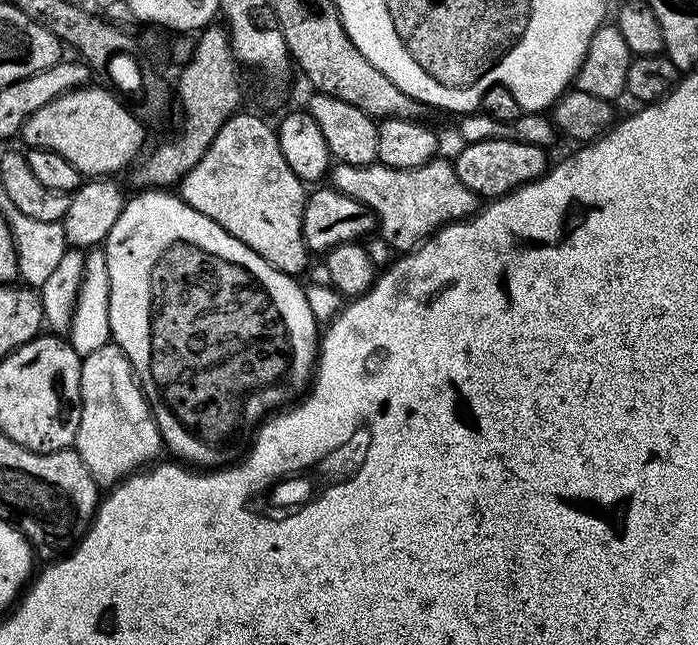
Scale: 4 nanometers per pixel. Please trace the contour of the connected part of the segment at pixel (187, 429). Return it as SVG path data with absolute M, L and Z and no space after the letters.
M149 190L133 195L133 197L133 200L131 197L125 203L122 214L118 214L118 222L114 222L102 248L104 257L108 260L108 277L110 278L108 313L112 331L111 343L119 346L132 363L132 371L135 372L136 379L140 381L140 389L143 390L152 416L156 419L163 447L167 451L169 448L176 455L173 457L177 461L188 466L195 466L200 470L207 469L209 466L227 465L235 461L241 451L240 436L246 435L247 437L269 413L283 409L309 387L316 371L321 337L318 328L316 332L316 312L312 309L307 294L300 289L301 281L297 277L287 276L282 270L270 266L266 258L254 254L250 246L238 242L238 238L222 230L218 222L194 210L185 200L180 199L179 195L168 190Z

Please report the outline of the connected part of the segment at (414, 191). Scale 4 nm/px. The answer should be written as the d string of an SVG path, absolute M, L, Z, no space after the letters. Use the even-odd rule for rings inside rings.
M437 158L414 170L398 170L379 162L366 166L337 163L331 169L330 184L366 205L376 215L378 234L400 254L411 252L445 224L467 220L478 208L478 197L462 186L451 159Z

